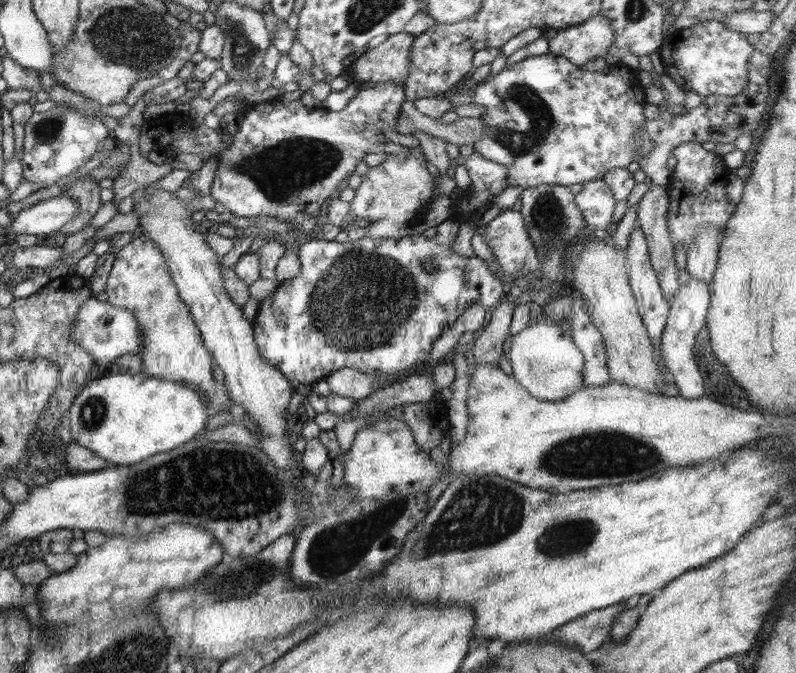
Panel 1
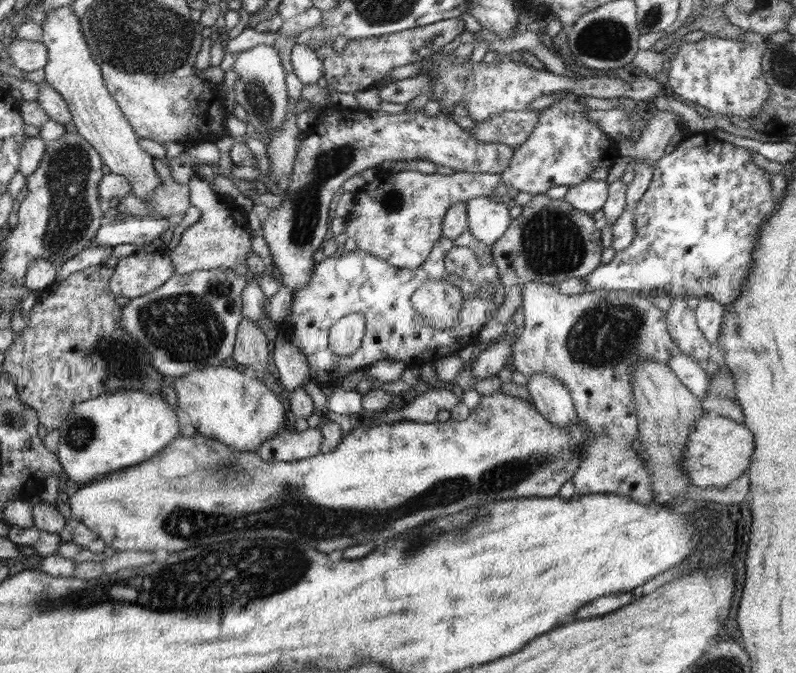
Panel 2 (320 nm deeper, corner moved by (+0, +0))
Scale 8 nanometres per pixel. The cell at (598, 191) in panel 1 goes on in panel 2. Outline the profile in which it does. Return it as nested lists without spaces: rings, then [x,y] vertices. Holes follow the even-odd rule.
[[[587,180],[578,186],[569,187],[563,199],[576,210],[592,215],[604,206],[608,195],[607,181]]]

